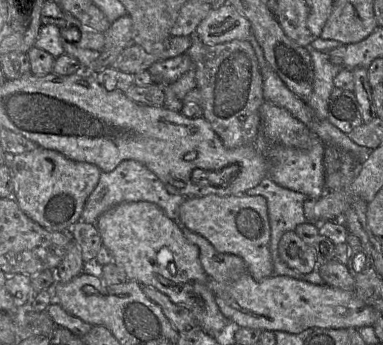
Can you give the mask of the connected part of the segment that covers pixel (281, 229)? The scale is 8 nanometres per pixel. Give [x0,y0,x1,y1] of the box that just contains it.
[245,177,306,280]

